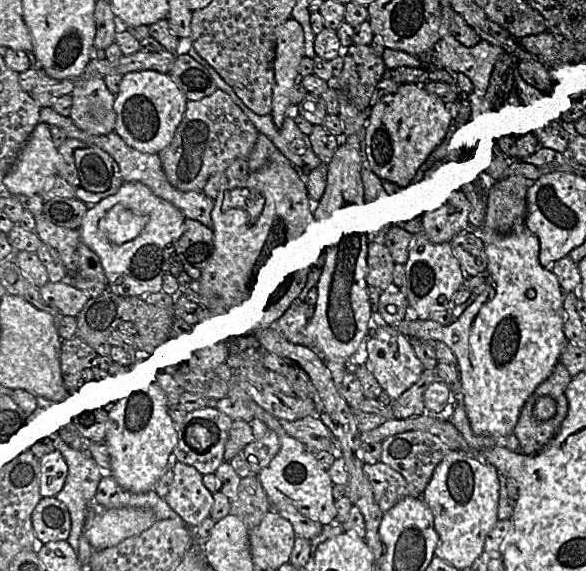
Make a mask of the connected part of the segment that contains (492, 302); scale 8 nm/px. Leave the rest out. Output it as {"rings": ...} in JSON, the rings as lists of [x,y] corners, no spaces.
{"rings":[[[524,222],[508,234],[497,233],[486,225],[481,228],[488,257],[483,290],[450,325],[426,319],[421,326],[432,340],[442,341],[456,355],[461,398],[472,431],[476,435],[501,440],[513,433],[526,401],[560,362],[562,350],[568,342],[564,335],[564,292],[556,275],[541,265],[539,238]]]}

